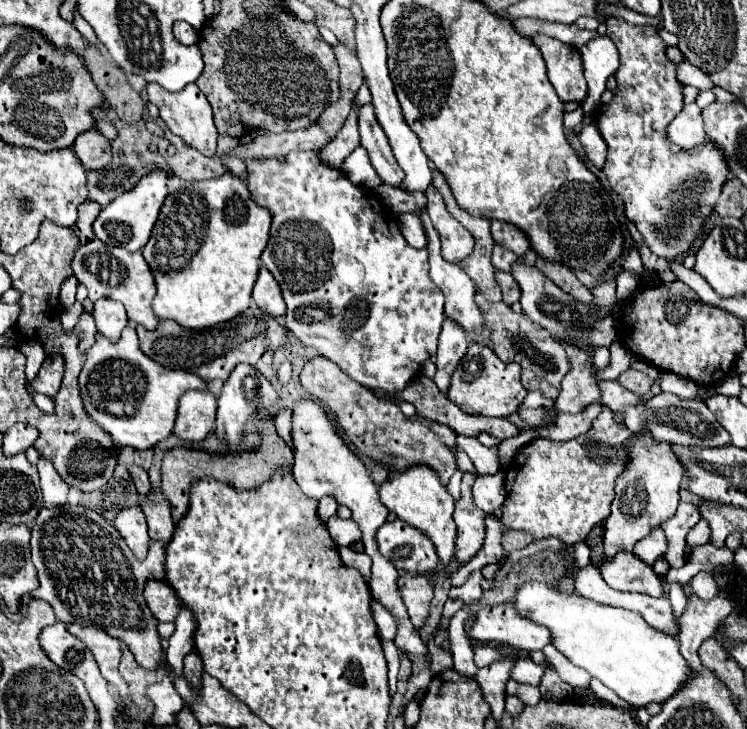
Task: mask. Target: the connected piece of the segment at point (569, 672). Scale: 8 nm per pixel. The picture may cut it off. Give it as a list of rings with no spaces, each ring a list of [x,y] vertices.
[[[546,647],[544,655],[554,665],[556,673],[560,675],[560,679],[564,683],[568,683],[570,687],[574,687],[574,689],[586,689],[590,685],[590,675],[584,669],[572,665],[556,647]]]

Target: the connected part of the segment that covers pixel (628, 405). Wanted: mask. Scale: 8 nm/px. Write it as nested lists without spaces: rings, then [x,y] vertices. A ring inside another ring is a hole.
[[[600,381],[600,395],[602,405],[608,405],[614,413],[624,411],[624,425],[632,433],[648,429],[658,441],[672,441],[674,445],[688,447],[722,447],[730,443],[728,431],[716,421],[714,413],[704,405],[702,399],[680,399],[672,393],[660,393],[648,403],[640,403],[640,397],[624,389],[618,381]]]

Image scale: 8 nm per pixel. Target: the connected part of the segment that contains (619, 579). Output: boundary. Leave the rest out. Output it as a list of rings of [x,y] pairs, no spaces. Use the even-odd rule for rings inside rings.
[[[618,553],[600,567],[604,581],[616,591],[634,591],[650,597],[664,597],[662,581],[650,565],[632,553]]]

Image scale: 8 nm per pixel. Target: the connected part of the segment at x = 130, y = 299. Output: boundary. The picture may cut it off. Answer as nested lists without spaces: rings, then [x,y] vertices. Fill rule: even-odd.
[[[94,239],[88,245],[80,245],[76,249],[72,269],[78,281],[88,287],[90,301],[98,301],[102,297],[116,299],[126,307],[130,321],[142,325],[148,331],[158,329],[160,319],[152,311],[152,297],[156,293],[156,283],[142,253],[132,253],[132,251],[126,251],[124,247],[110,247]]]

